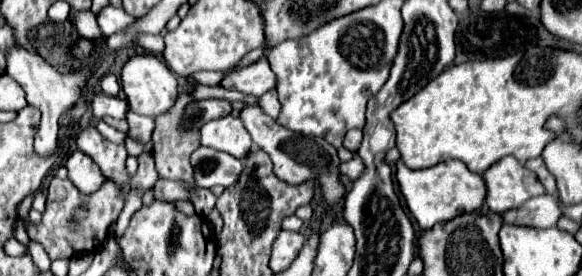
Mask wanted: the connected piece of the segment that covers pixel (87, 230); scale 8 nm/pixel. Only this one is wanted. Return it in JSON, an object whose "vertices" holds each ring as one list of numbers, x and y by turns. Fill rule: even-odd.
{"vertices":[[53,178,47,188,47,208,41,222,27,224,27,234,33,242,39,242,51,260,73,258,75,254,95,252,107,238,109,226,123,210,123,188,113,180,105,180,93,194,81,194,71,180]]}

